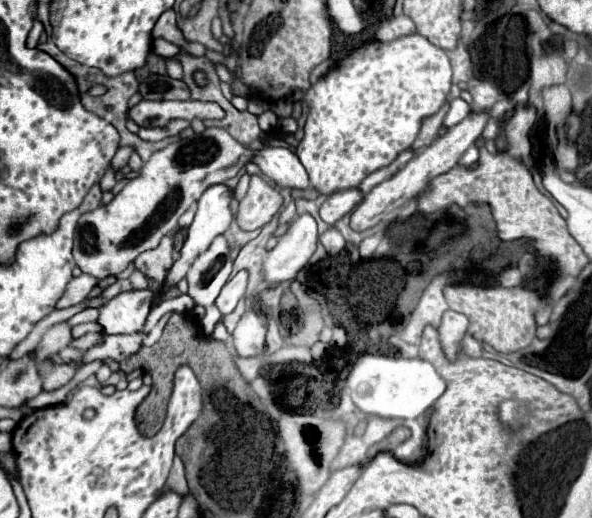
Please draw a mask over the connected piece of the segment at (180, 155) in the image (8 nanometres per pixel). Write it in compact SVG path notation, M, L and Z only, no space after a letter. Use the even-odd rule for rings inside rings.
M207 128L189 140L177 140L167 148L155 152L143 164L141 174L127 182L127 186L107 204L79 218L73 242L73 258L81 272L103 280L123 272L141 252L151 250L159 240L173 232L181 214L195 204L201 194L215 184L227 182L241 172L247 162L255 162L267 178L285 188L309 188L309 176L299 158L289 148L251 150L241 146L223 128Z

